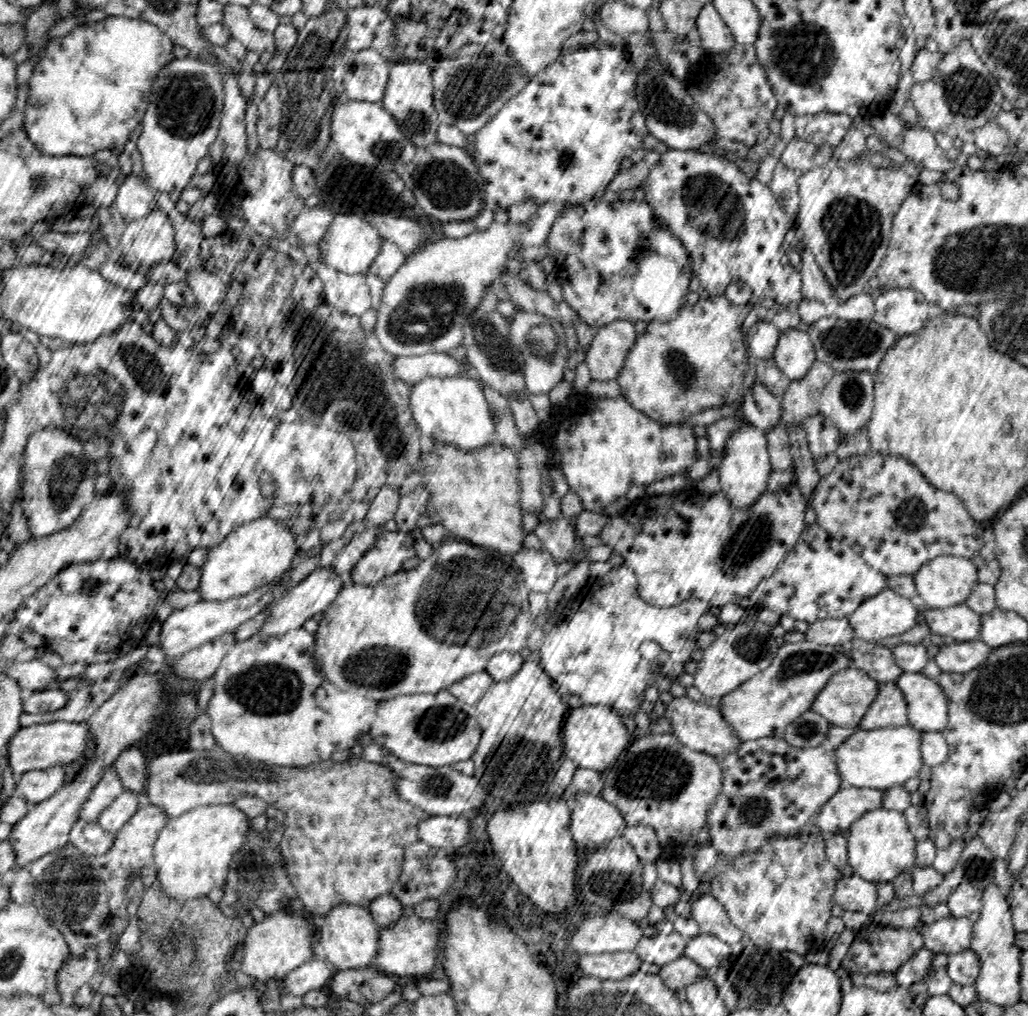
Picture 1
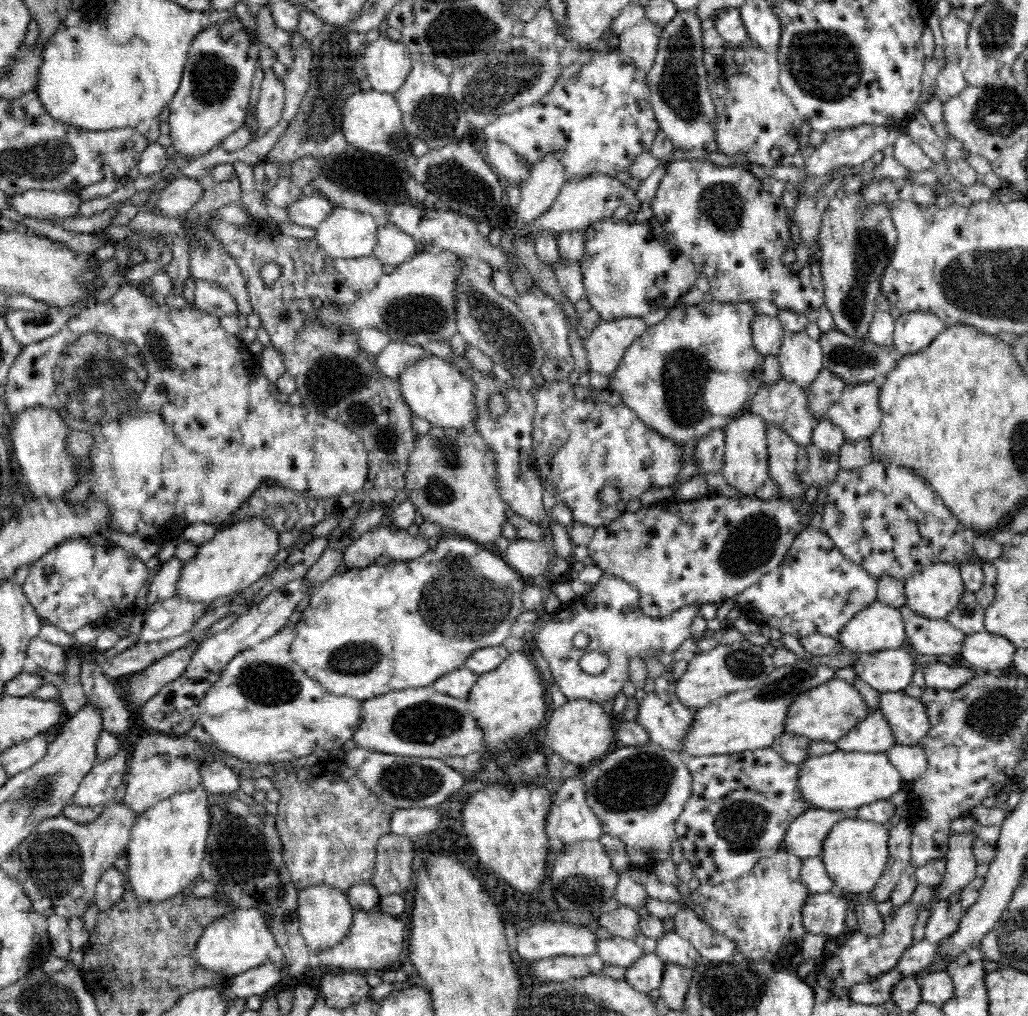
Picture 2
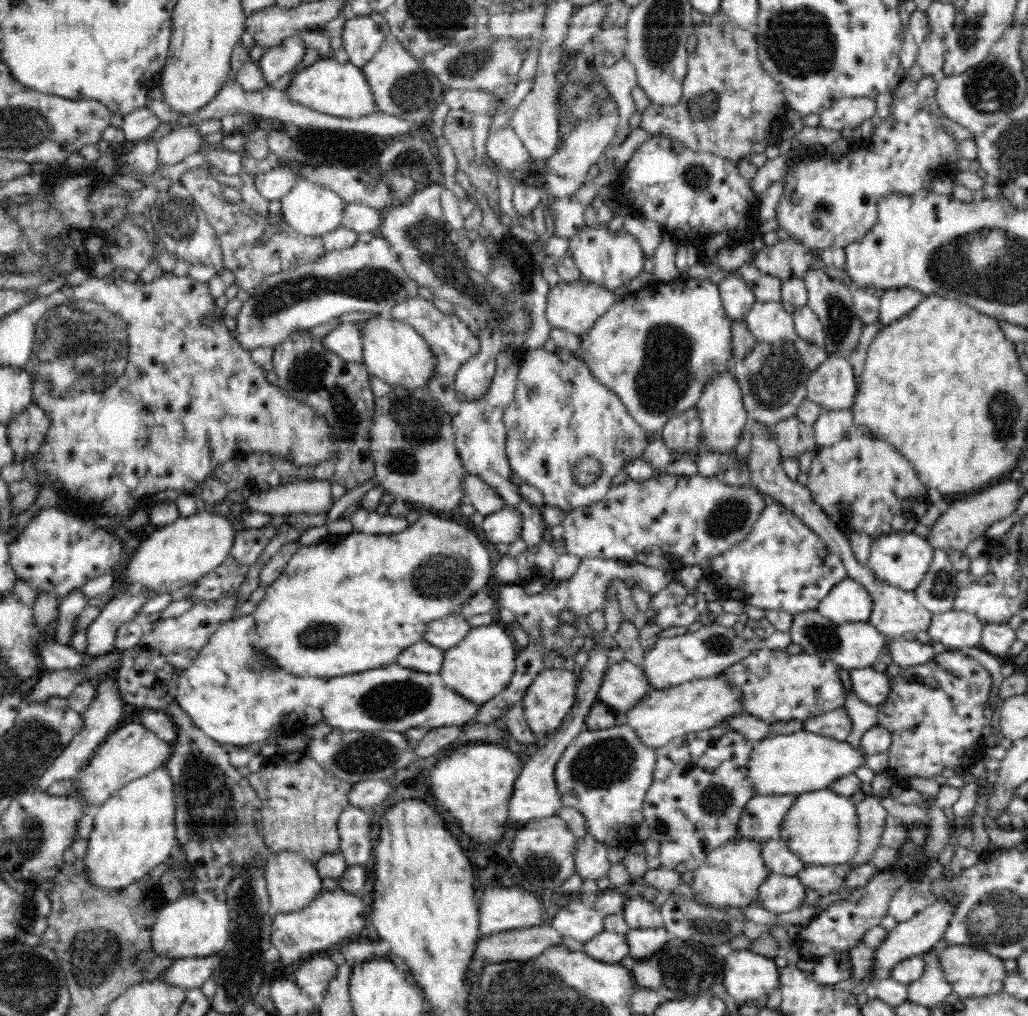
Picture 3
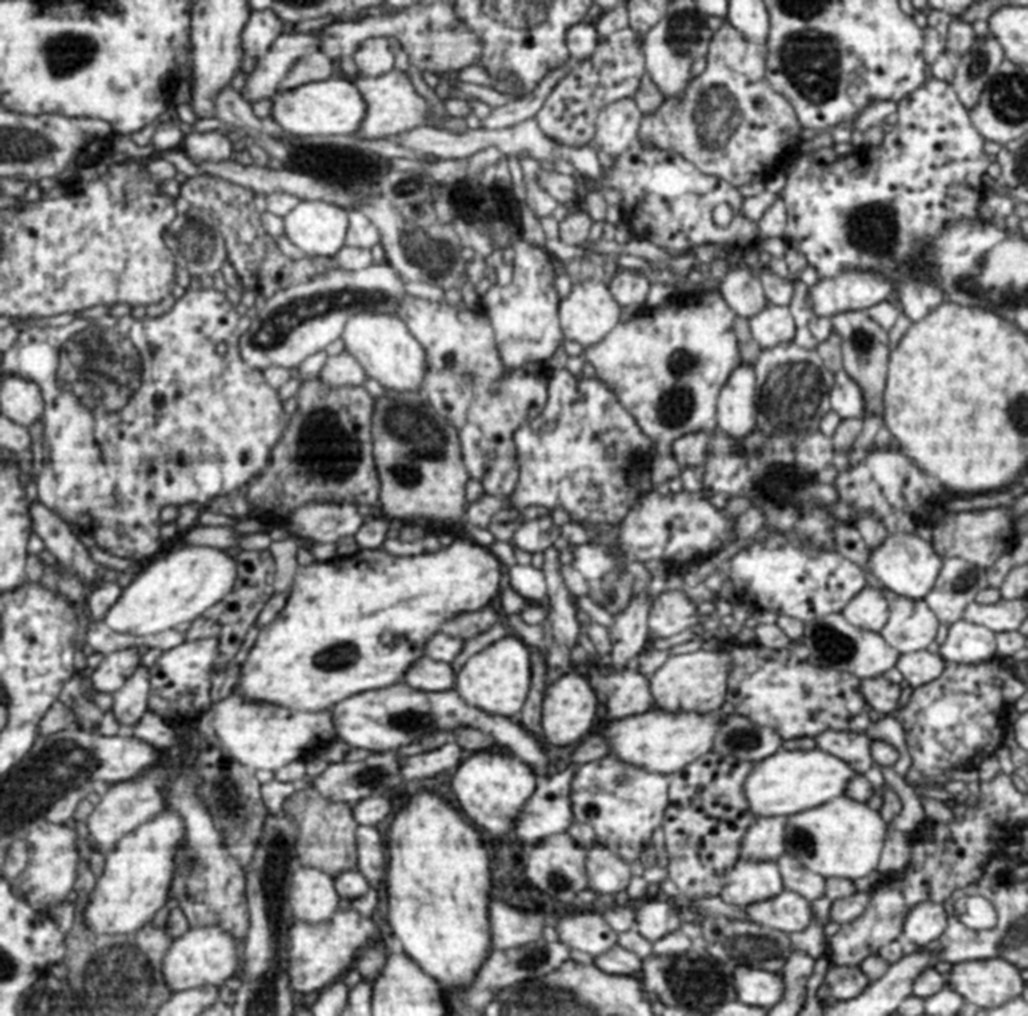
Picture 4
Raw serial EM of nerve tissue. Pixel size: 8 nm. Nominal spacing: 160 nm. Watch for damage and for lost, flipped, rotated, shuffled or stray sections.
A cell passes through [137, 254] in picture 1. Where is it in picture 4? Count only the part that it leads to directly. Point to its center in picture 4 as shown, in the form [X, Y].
[214, 146]

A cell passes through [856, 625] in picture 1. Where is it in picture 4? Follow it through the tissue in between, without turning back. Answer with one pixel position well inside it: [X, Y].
[869, 611]

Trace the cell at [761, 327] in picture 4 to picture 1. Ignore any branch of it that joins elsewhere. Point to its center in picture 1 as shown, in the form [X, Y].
[794, 353]

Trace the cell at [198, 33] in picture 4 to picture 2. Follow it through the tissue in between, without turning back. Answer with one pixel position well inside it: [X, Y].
[212, 103]

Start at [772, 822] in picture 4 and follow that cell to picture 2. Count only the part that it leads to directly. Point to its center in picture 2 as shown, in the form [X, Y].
[805, 836]

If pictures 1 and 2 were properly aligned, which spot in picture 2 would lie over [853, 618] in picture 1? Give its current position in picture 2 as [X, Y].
[850, 638]

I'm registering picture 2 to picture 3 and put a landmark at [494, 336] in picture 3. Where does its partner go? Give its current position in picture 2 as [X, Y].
[513, 357]

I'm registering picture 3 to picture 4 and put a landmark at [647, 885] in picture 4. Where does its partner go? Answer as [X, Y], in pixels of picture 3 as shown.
[622, 865]

